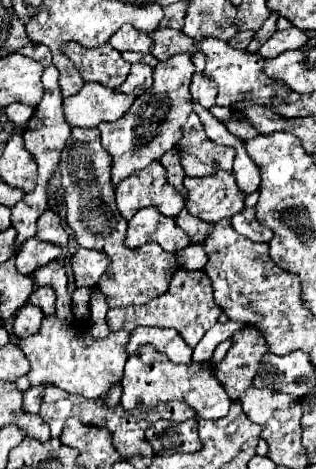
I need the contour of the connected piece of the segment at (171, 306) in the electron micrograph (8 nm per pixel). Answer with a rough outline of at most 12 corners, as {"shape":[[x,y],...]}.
{"shape":[[179,268],[169,292],[107,312],[125,322],[175,328],[195,348],[221,314],[209,276]]}

